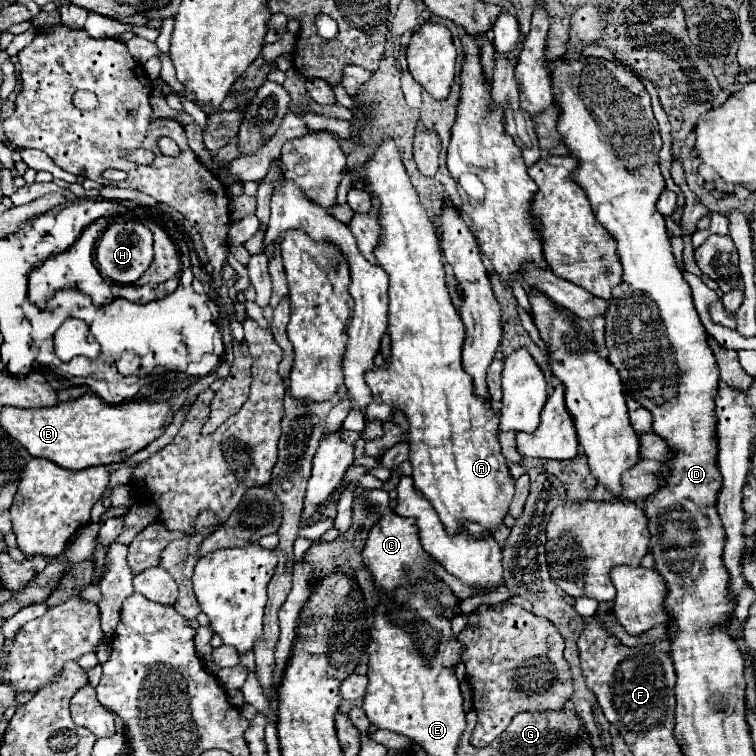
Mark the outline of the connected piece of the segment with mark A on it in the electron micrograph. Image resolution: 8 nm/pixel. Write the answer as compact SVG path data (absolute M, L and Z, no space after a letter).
M383 140L377 148L375 158L367 162L367 188L381 202L379 224L383 224L383 238L375 256L381 268L389 274L389 334L391 334L391 354L384 365L367 372L365 382L372 393L371 404L367 408L369 420L389 420L391 410L399 408L409 420L409 444L411 444L411 464L415 488L431 502L439 520L449 534L461 532L459 520L471 520L487 530L495 530L509 512L513 500L515 480L509 474L501 446L497 442L499 418L495 416L491 404L481 400L473 392L473 380L461 366L461 348L465 340L465 326L457 314L449 292L445 288L445 272L441 262L439 242L435 238L433 222L427 218L419 196L403 168L401 156L393 140Z

